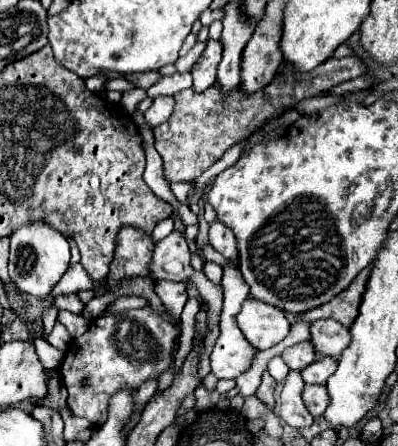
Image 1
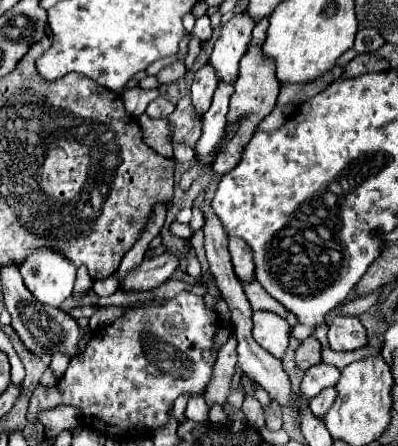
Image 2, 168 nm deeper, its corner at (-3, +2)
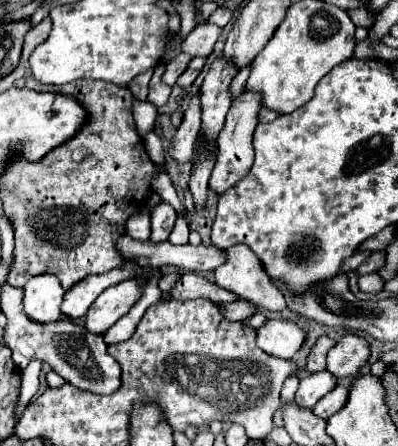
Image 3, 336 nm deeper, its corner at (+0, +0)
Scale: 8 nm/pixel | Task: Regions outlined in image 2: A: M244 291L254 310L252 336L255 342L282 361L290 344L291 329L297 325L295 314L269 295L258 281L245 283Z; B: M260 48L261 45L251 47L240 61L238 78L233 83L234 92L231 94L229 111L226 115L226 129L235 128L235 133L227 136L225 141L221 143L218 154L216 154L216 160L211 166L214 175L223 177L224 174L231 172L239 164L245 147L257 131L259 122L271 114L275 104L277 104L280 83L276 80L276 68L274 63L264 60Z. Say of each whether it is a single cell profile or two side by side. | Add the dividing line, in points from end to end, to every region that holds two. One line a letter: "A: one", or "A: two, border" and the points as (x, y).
A: two, border (254, 311), (273, 311), (292, 326)
B: one

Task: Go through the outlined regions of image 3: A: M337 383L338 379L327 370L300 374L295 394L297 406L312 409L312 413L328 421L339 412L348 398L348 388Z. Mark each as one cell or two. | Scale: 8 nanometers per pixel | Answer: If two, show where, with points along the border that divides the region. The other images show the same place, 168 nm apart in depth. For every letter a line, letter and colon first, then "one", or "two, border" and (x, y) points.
A: two, border (336, 384), (323, 396), (310, 408)

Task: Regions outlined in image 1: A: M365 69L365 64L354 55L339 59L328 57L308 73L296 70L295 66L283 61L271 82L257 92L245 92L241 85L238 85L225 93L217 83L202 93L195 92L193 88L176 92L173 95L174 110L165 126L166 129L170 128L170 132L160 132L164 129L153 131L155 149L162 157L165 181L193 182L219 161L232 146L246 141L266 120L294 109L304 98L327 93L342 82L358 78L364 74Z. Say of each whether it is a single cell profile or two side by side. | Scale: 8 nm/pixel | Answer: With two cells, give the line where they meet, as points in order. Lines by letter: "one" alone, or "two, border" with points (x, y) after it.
A: one

